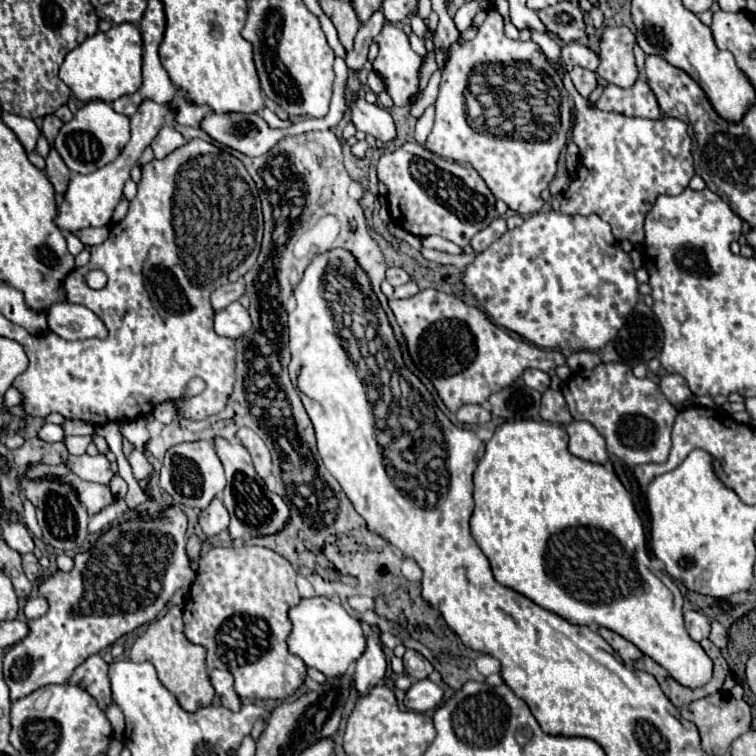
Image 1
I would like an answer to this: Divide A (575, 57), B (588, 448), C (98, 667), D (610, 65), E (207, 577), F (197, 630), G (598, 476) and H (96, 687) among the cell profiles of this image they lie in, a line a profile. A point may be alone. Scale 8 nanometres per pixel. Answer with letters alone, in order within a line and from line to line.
A
B
C H
D
E F
G

